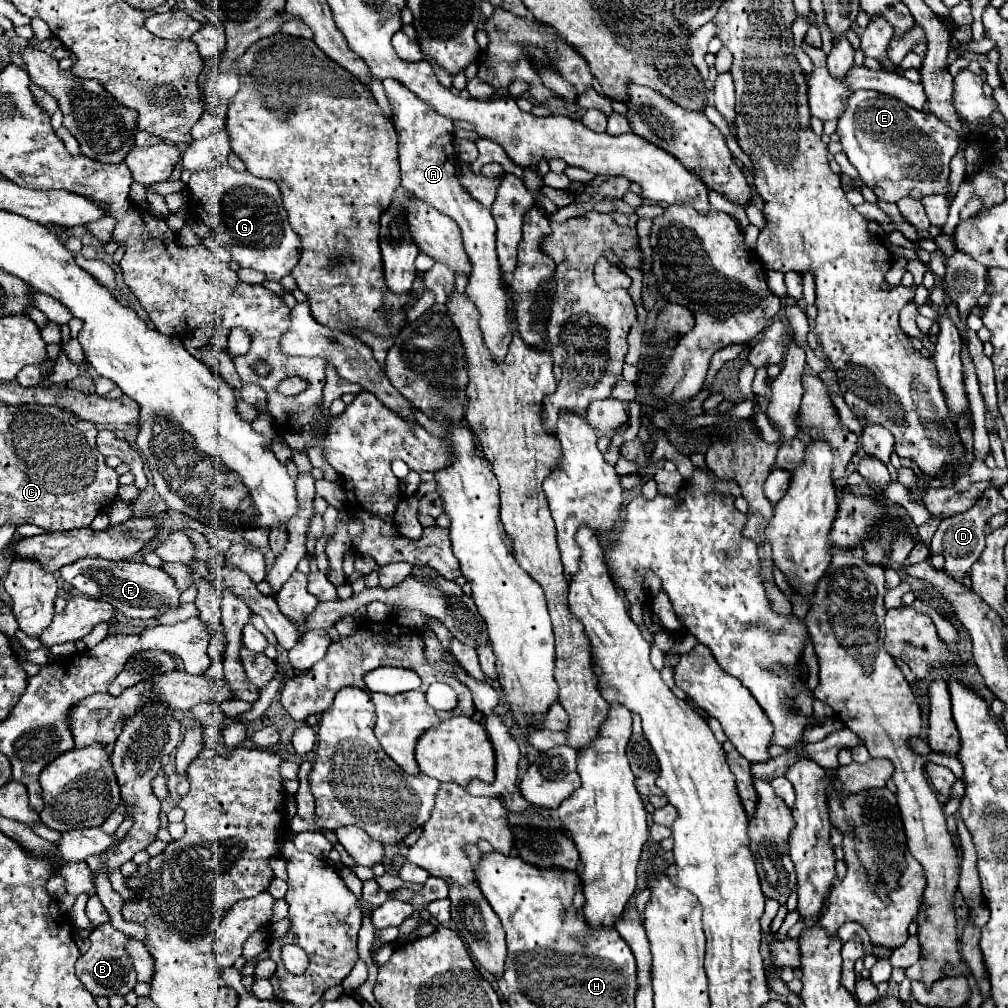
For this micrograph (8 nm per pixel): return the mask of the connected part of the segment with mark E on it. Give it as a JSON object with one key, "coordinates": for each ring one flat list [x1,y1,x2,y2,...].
{"coordinates":[[859,89,849,97,849,105,837,125,837,135,841,137,841,145,843,145,843,151,849,159,849,163,857,169,859,177,865,181,865,185,869,189,875,191,875,195,879,199,899,201,903,197,913,197,913,199,921,201,921,205,925,207,925,213,927,213,931,225,935,225,935,227,945,225,947,213,949,213,949,199,947,199,949,163,959,149,959,139,953,133,953,129,949,129,933,113,929,115,925,111,911,109,909,105,903,105,903,101,899,101,895,97,887,97,883,93]]}

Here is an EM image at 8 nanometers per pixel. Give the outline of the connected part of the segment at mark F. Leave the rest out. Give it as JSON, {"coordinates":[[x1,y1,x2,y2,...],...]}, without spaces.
{"coordinates":[[79,559,77,563,65,565,61,569,61,577,65,583,73,585,77,591,81,591,87,597,101,599,111,603,119,613,131,619,155,619,161,613,167,613,169,609,175,609,181,605,179,597,181,591,175,589,175,581,163,571,149,567,145,563,135,561,105,561,105,559]]}

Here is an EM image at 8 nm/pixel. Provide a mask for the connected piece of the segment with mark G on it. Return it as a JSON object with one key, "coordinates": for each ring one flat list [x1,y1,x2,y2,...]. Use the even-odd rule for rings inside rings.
{"coordinates":[[227,163,209,171,199,171,191,179,193,191,201,193,197,213,211,229,211,235,233,255,241,267,253,267,263,271,267,279,279,281,289,275,299,261,301,237,291,229,287,213,281,201,281,191,275,181,259,179,249,171,235,171],[209,199,209,203,207,203],[271,245,271,247,257,247]]}

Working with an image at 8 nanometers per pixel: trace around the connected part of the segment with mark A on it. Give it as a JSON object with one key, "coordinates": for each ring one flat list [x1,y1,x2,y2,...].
{"coordinates":[[383,79,385,93,393,109,393,125,399,135,399,165,401,165,401,187,411,195,423,199,433,209,451,217,463,233,465,251,473,263,473,273,467,283,465,293,471,297,473,305,479,311,479,327,483,333,483,343,487,345,491,359,503,363,513,331,511,331,511,309,509,309,509,291,501,275,501,265,495,251,495,221,489,209,475,201,457,179,457,155,453,151,453,121,431,109,425,101,419,101,415,93,407,91,399,81]]}

